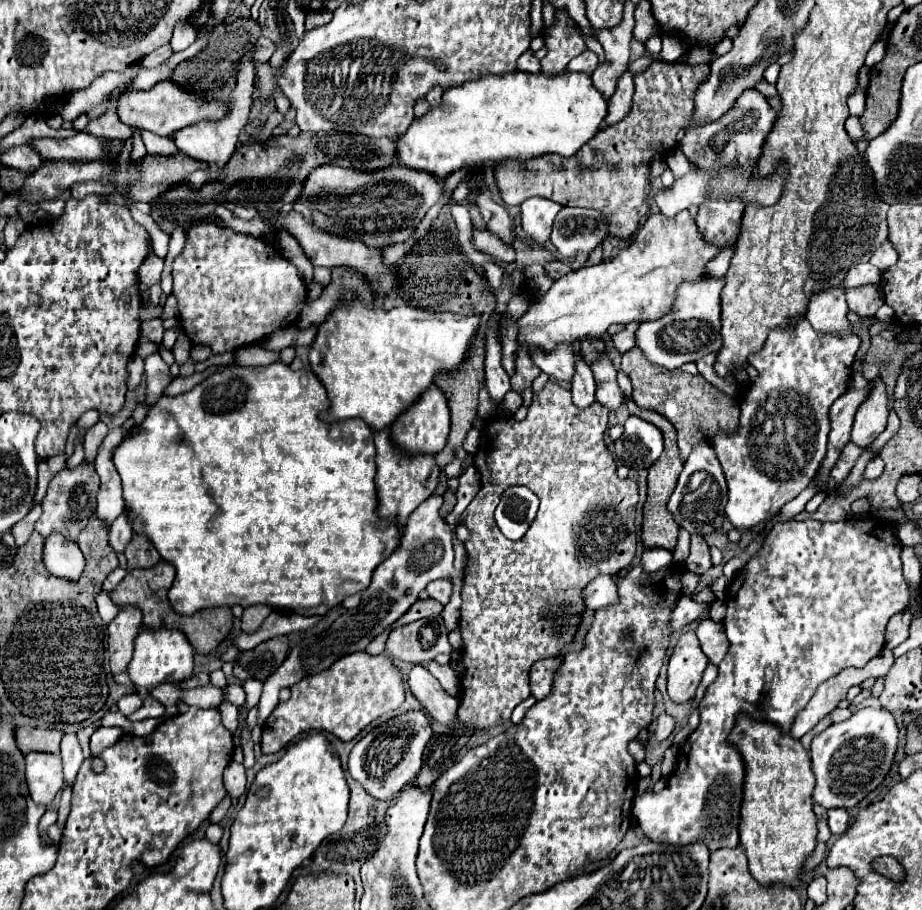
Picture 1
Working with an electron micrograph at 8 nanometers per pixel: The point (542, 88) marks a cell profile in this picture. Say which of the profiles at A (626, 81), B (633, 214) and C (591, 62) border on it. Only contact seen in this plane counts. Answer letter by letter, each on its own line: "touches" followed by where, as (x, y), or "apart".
A: touches (607, 112)
B: touches (564, 156)
C: touches (579, 72)

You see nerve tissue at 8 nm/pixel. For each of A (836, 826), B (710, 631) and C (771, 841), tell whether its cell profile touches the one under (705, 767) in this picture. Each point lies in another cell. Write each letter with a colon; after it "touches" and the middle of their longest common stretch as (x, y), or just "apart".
A: apart
B: touches (728, 643)
C: touches (743, 761)

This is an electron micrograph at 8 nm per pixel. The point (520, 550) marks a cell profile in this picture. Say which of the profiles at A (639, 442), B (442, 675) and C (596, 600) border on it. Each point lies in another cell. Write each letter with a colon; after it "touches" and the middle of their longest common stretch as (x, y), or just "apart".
A: touches (615, 459)
B: touches (459, 688)
C: touches (587, 584)

